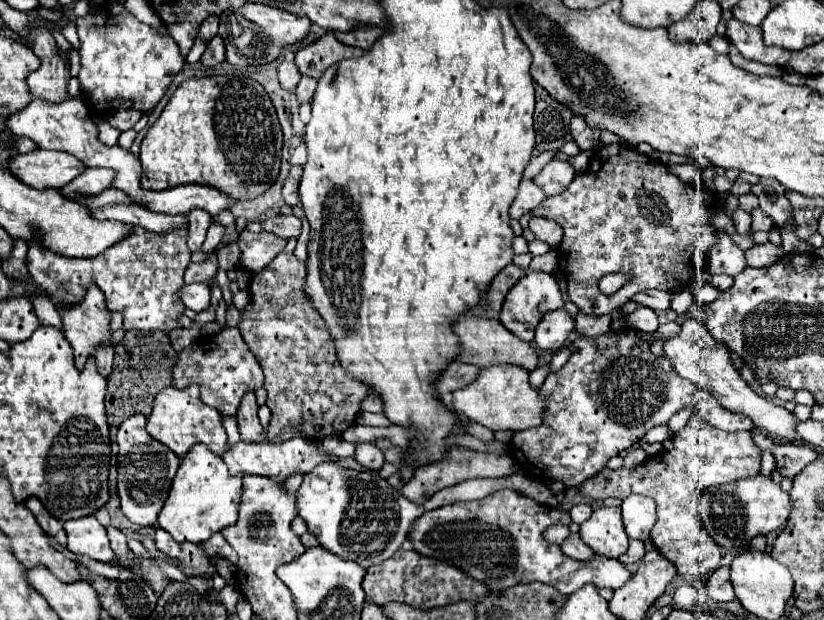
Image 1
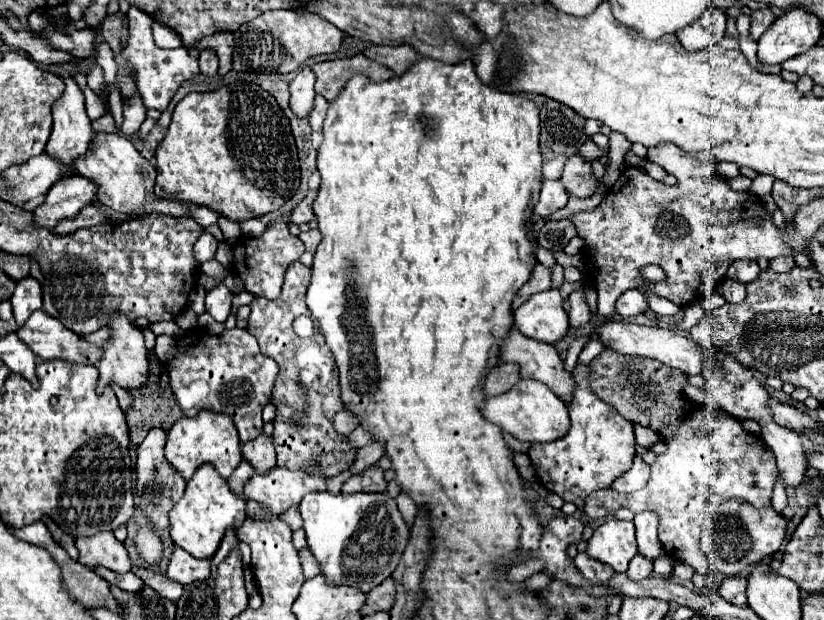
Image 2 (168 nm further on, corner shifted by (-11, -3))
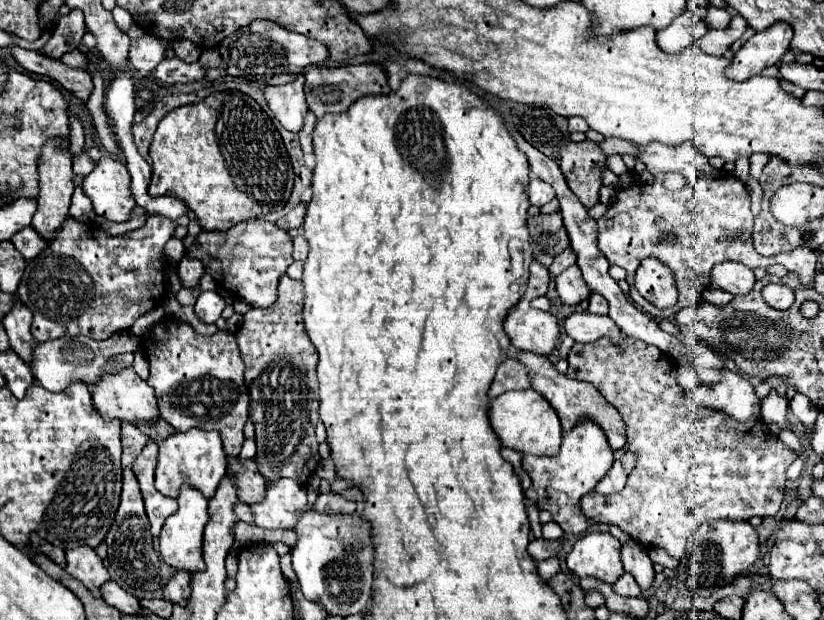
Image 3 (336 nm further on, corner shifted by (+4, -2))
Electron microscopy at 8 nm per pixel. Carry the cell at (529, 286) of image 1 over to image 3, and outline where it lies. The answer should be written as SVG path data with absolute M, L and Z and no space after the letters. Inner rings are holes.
M514 307L504 319L504 331L520 351L550 355L558 343L558 319L552 313L528 307Z

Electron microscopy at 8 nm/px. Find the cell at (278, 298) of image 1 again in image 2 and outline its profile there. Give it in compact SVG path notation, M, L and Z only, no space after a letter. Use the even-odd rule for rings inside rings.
M295 262L287 268L283 292L277 300L255 298L251 302L249 332L257 338L261 352L267 358L273 358L279 366L275 380L271 404L277 408L275 414L275 450L277 466L289 470L301 470L319 466L323 474L335 476L347 470L353 464L355 450L347 444L347 438L339 436L333 428L333 416L343 410L339 396L337 364L329 352L321 332L315 332L311 338L299 338L293 332L293 320L301 314L309 314L305 304L307 284L311 282L311 268Z

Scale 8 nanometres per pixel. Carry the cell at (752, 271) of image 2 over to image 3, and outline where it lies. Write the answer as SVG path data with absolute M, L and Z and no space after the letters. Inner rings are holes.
M726 261L726 263L718 263L712 269L712 285L718 289L724 289L732 295L746 295L752 291L754 287L754 273L752 269L734 263L734 261Z

